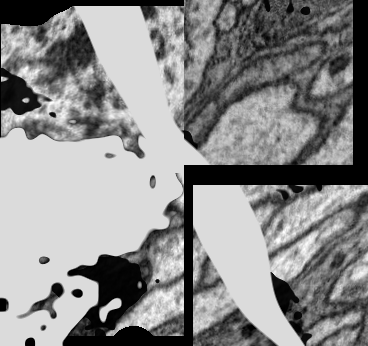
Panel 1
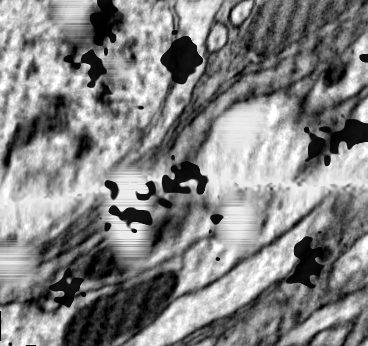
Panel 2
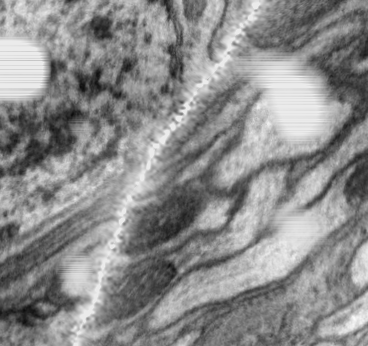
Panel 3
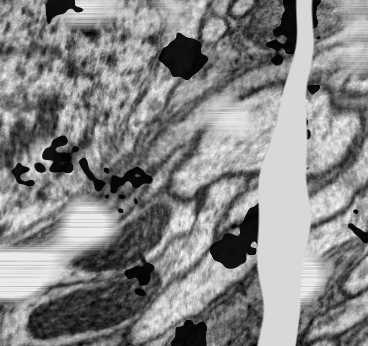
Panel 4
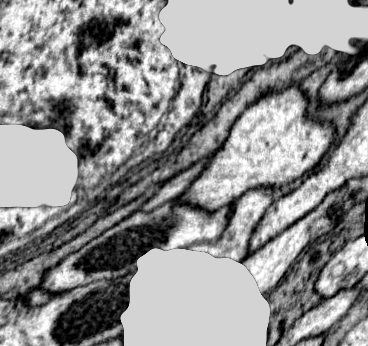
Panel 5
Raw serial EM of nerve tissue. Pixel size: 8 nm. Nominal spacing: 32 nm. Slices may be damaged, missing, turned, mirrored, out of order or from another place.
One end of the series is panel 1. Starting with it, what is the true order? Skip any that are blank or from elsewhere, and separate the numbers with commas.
1, 2, 5, 4, 3

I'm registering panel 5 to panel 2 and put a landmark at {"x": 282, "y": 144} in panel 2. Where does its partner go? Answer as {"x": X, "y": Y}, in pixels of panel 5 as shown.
{"x": 287, "y": 151}

